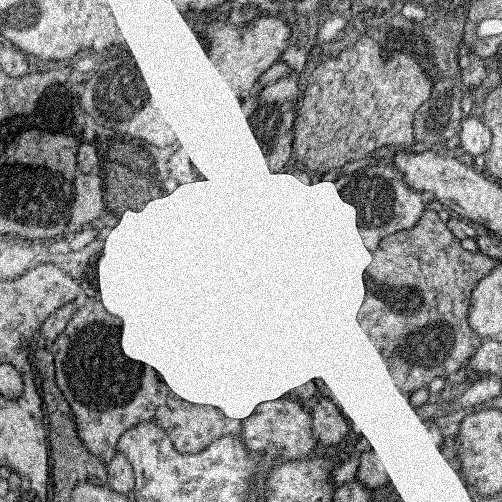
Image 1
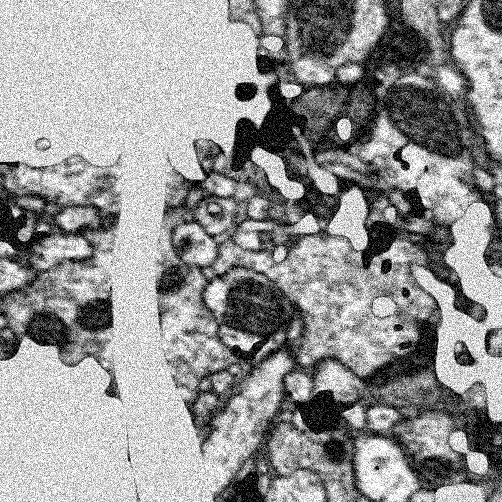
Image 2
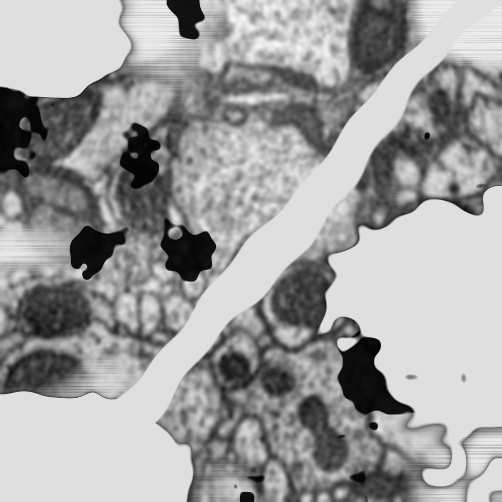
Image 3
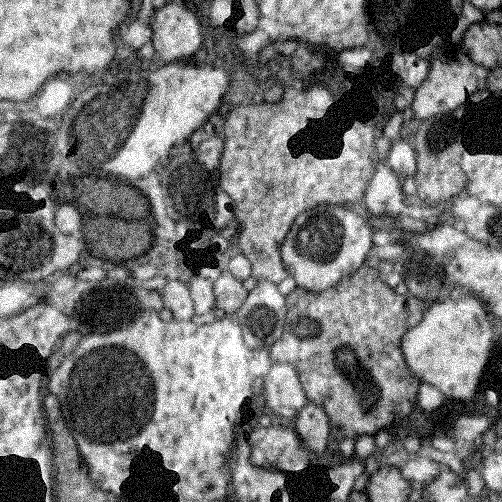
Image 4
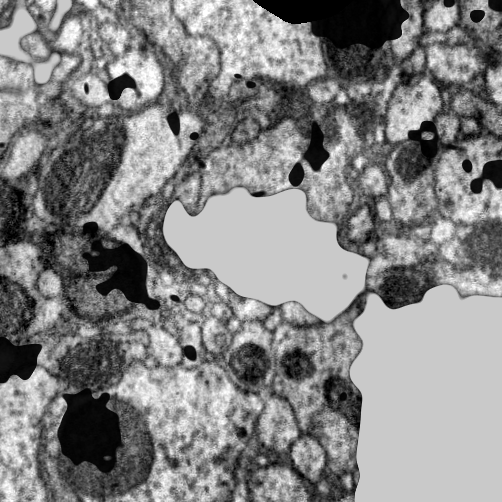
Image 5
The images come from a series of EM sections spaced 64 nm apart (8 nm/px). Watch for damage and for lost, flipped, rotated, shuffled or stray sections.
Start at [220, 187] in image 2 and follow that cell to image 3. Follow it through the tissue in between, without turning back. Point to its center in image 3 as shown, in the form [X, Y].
[152, 313]

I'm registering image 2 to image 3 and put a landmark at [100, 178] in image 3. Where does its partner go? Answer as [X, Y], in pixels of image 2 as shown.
[361, 162]

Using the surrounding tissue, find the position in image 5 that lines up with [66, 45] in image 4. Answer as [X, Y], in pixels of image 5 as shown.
[30, 105]

